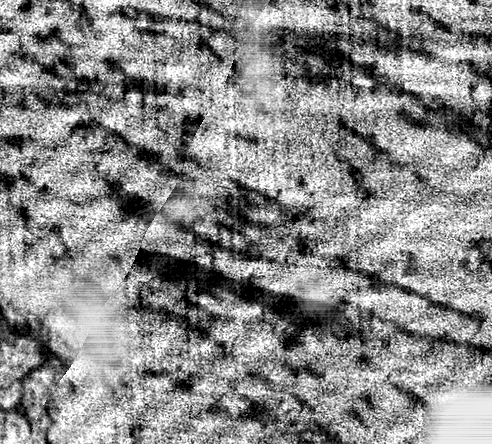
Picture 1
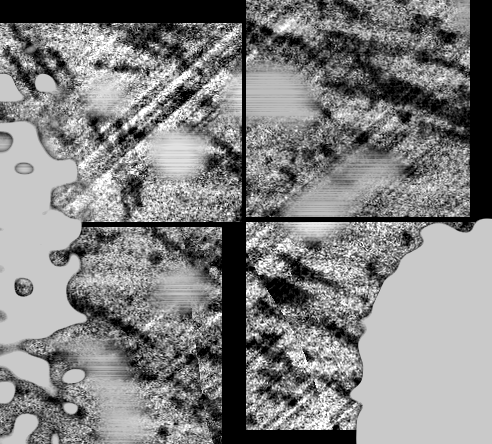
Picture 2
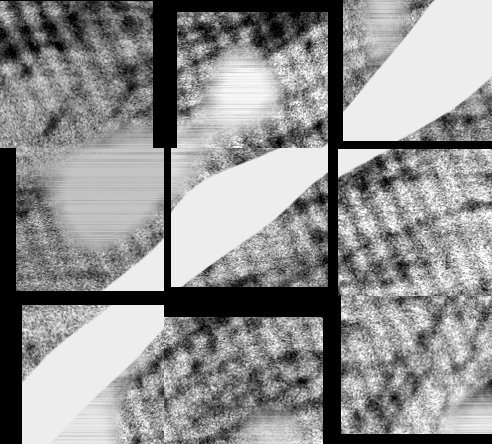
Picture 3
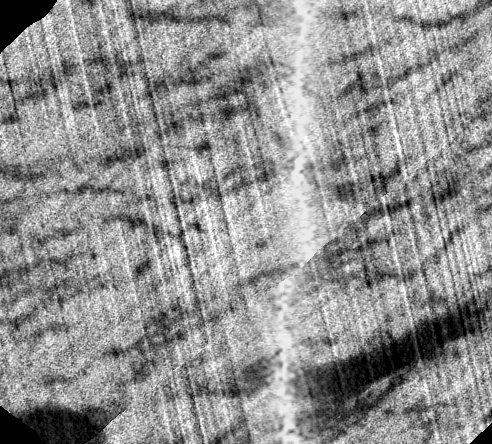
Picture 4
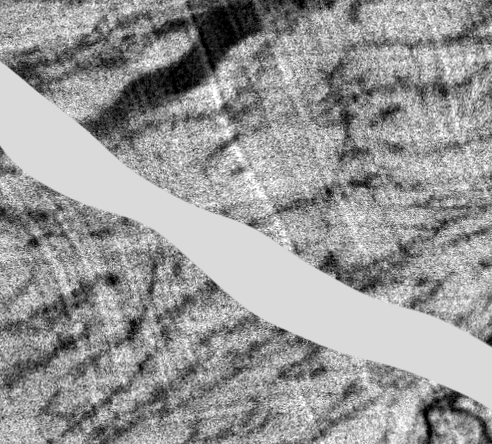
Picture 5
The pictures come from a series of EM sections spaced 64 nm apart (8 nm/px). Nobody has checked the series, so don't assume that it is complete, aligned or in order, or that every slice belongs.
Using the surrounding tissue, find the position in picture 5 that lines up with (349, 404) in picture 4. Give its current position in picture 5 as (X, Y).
(219, 2)

